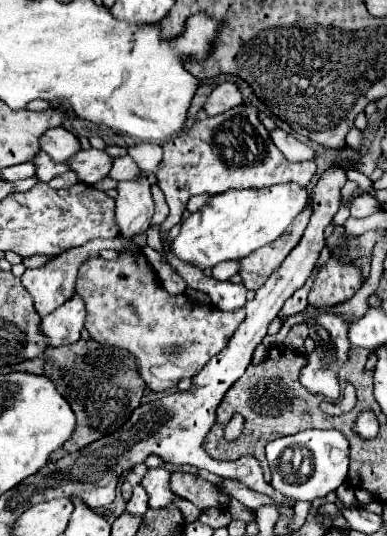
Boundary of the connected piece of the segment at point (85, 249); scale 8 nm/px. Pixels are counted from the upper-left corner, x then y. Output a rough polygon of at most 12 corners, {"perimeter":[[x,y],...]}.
{"perimeter":[[94,239],[21,277],[41,317],[75,295],[81,263],[103,249],[142,251],[130,239]]}

